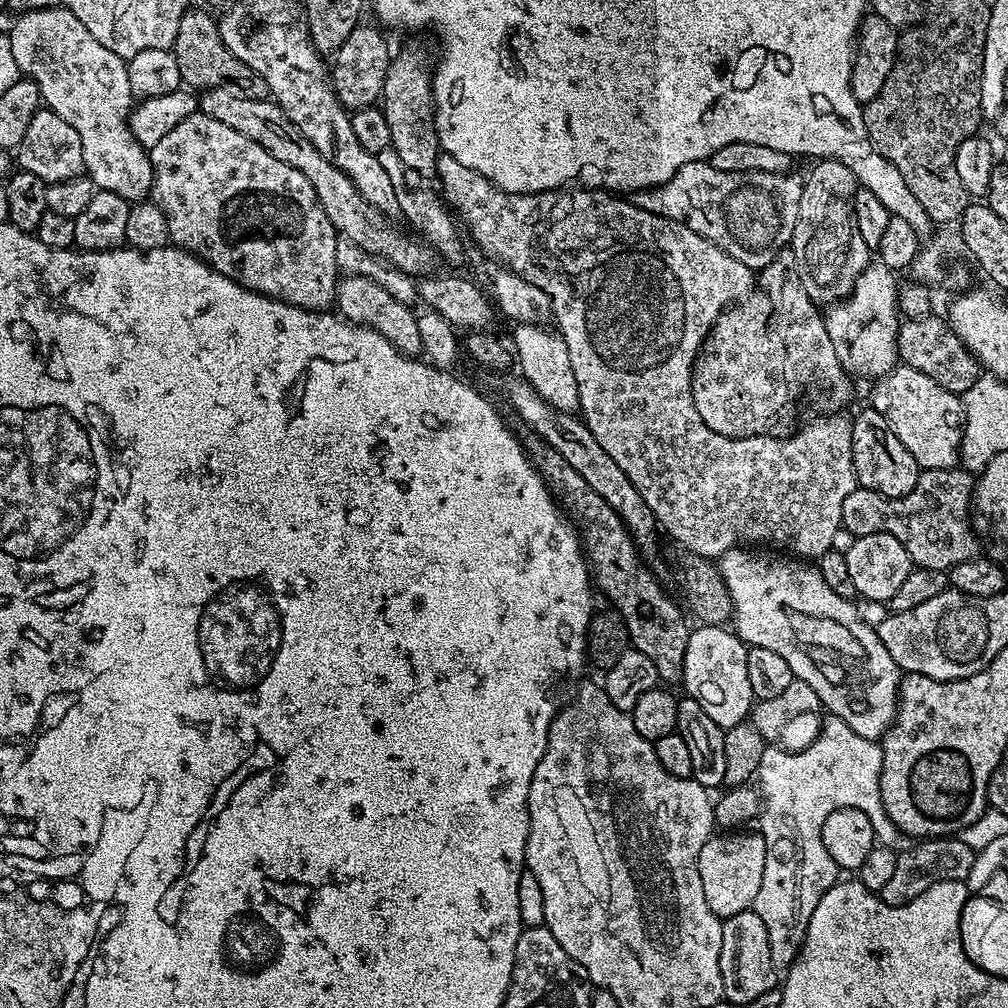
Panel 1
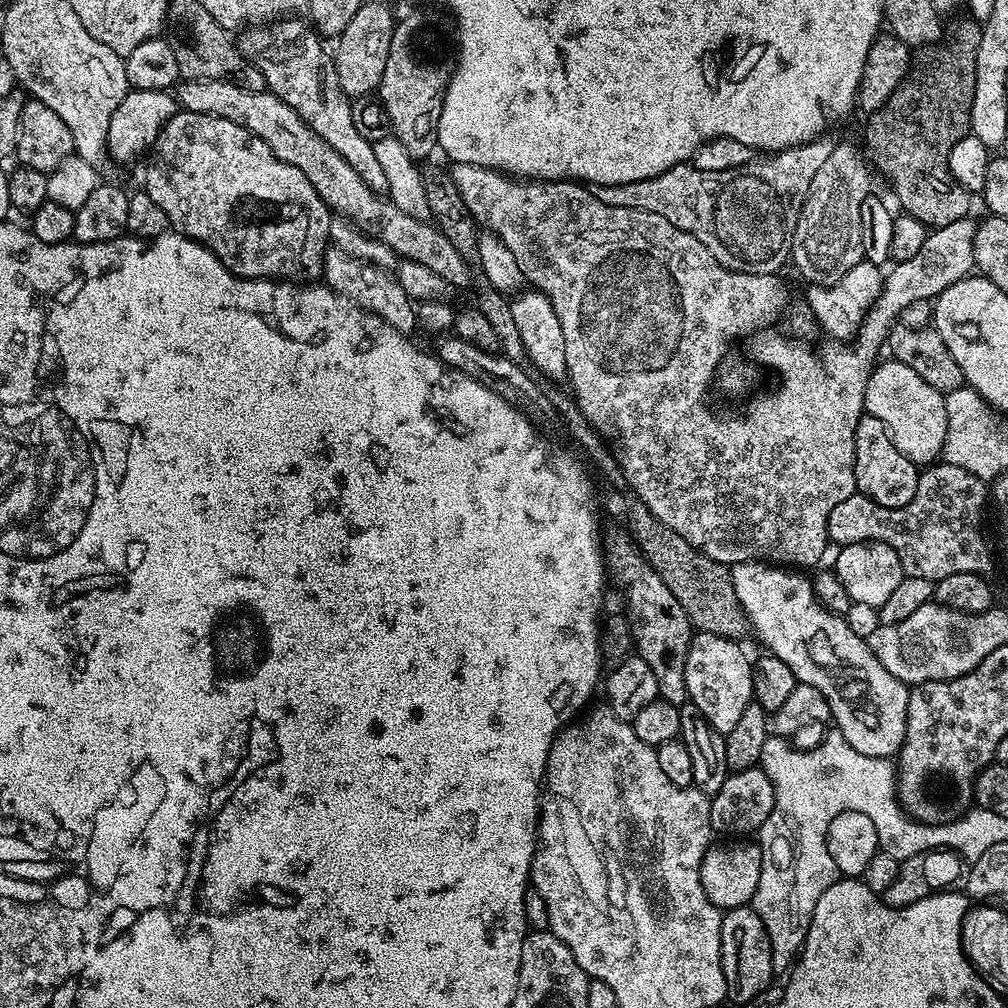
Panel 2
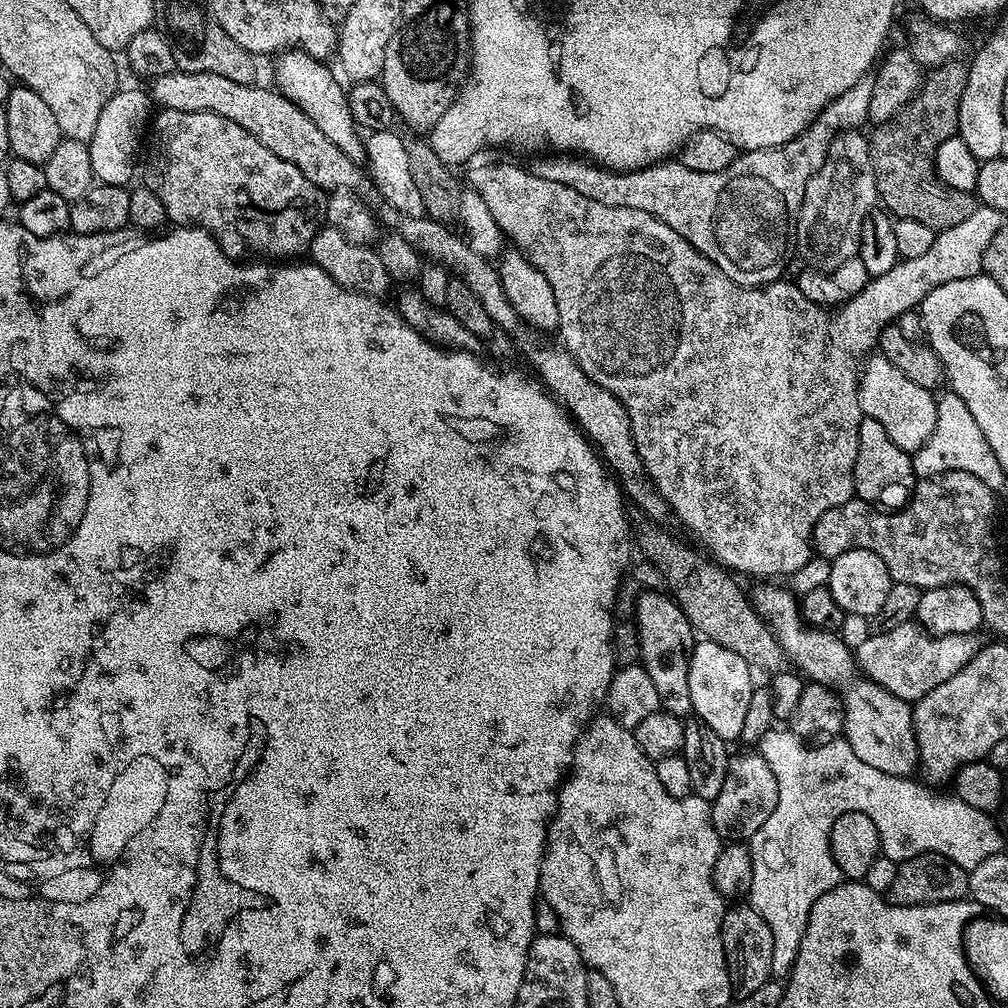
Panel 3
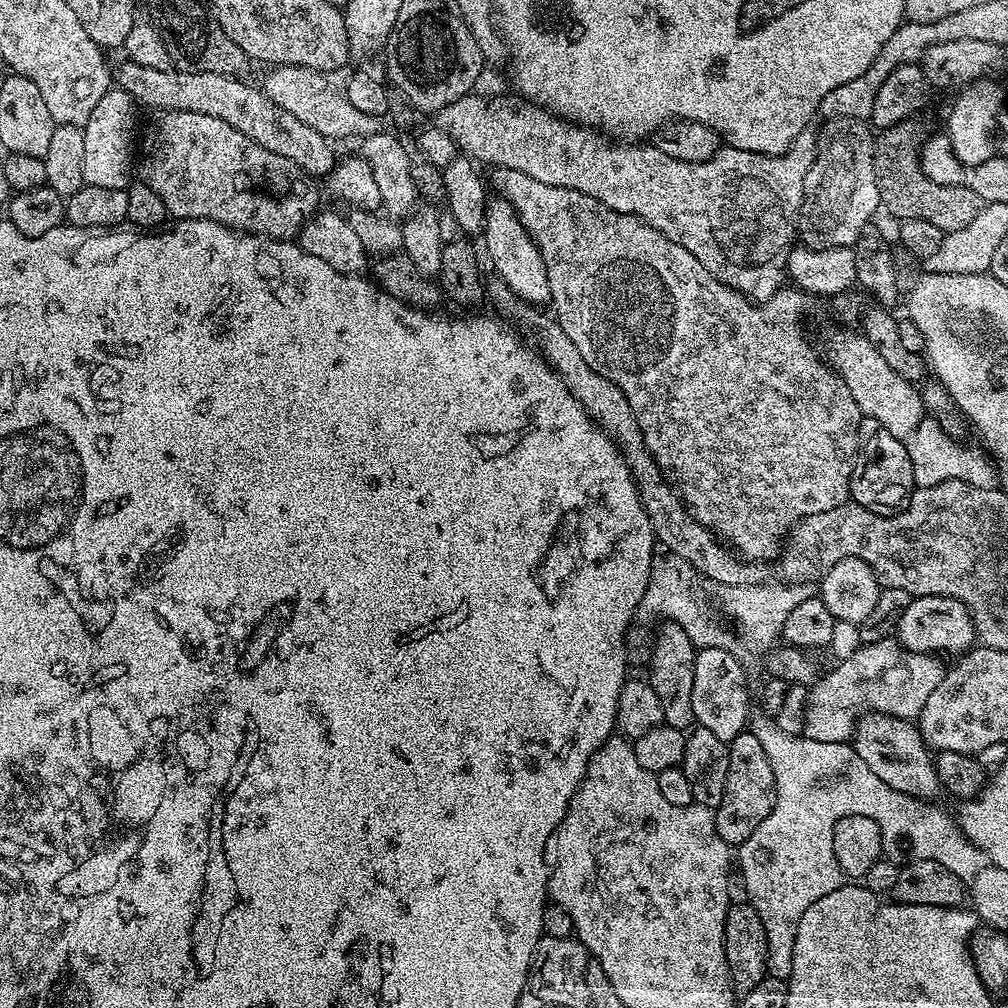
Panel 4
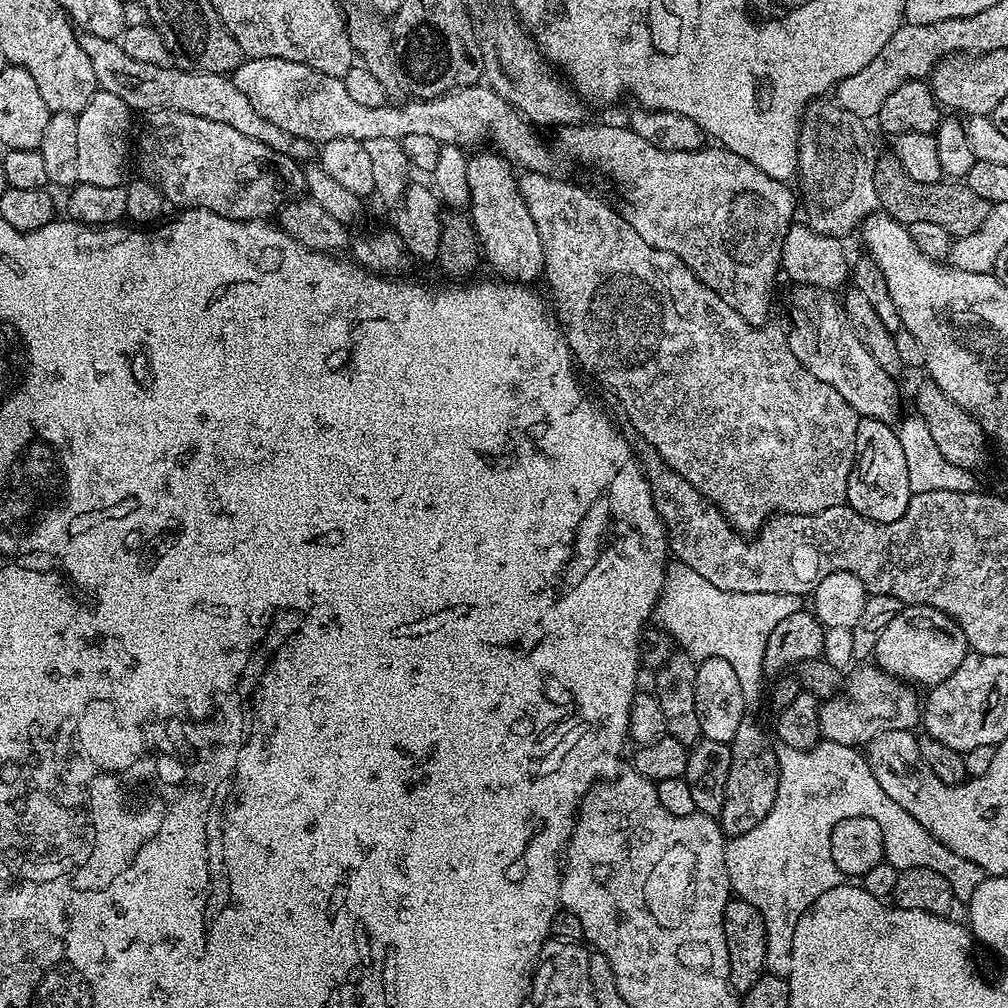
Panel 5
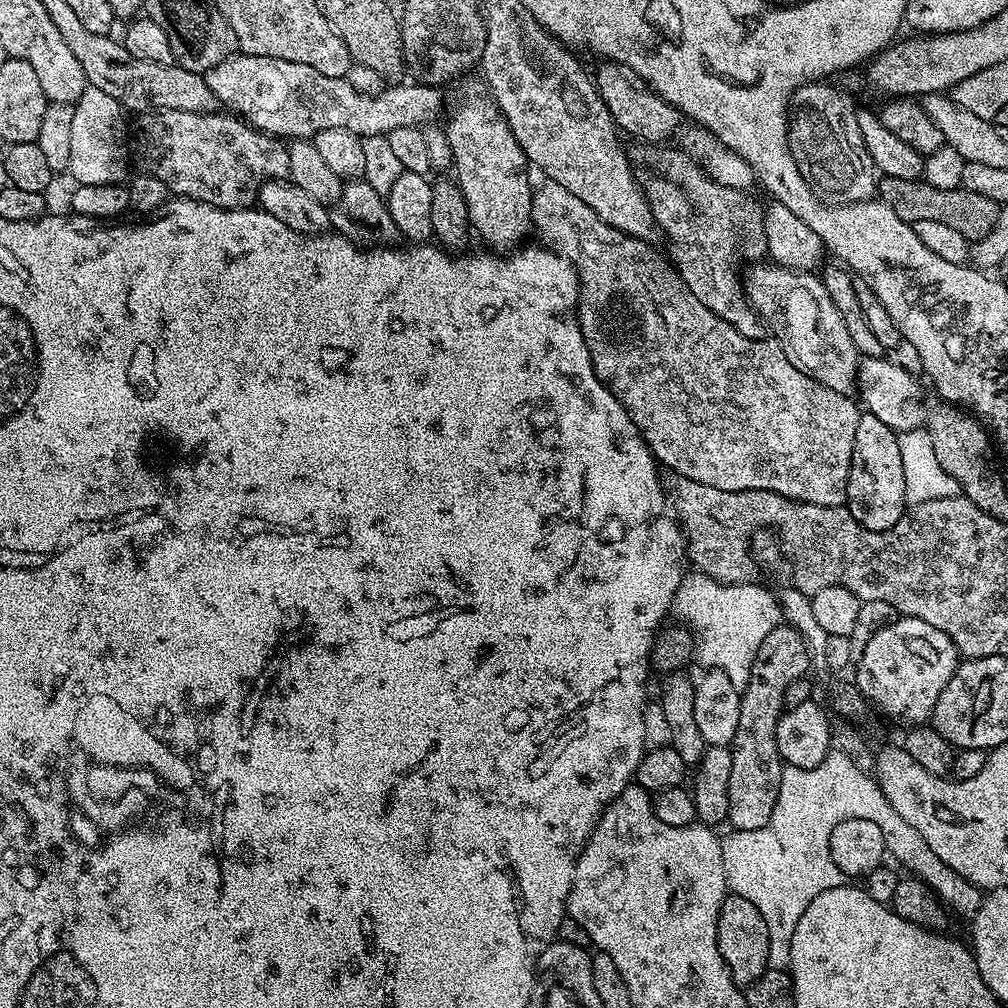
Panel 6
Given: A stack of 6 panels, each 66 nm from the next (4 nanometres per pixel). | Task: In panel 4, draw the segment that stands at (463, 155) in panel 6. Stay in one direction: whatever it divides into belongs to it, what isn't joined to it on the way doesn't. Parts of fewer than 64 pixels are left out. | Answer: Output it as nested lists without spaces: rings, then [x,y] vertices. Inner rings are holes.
[[[499,198],[487,201],[484,209],[484,231],[482,241],[488,256],[492,259],[491,271],[500,276],[514,290],[518,298],[528,304],[544,306],[551,301],[550,278],[546,274],[546,262],[542,262],[542,254],[536,243],[530,238],[526,226],[518,218],[514,206],[510,202]]]

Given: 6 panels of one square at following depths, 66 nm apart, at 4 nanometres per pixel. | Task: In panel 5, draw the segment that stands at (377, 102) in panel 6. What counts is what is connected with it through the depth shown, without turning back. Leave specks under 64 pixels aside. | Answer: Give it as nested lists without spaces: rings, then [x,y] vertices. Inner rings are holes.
[[[248,58],[231,73],[230,81],[246,98],[250,98],[250,106],[258,110],[262,118],[274,122],[274,126],[282,126],[292,136],[306,138],[313,142],[323,142],[334,138],[354,138],[355,140],[369,140],[370,138],[390,138],[403,141],[410,134],[426,134],[434,138],[436,143],[459,144],[469,146],[479,136],[485,136],[491,147],[512,161],[513,165],[530,172],[545,171],[552,156],[546,145],[540,141],[541,133],[529,124],[524,115],[514,106],[510,106],[492,88],[483,83],[473,84],[470,88],[457,88],[455,92],[447,92],[444,96],[435,96],[429,100],[411,98],[402,106],[362,106],[354,102],[346,90],[343,79],[327,76],[305,64],[290,62],[286,58]]]

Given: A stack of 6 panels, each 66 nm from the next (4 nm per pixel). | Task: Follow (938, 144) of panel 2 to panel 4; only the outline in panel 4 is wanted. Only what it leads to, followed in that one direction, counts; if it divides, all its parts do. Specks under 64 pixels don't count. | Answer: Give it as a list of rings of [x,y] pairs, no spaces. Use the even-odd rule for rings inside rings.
[[[919,119],[903,120],[894,126],[883,129],[875,137],[874,174],[878,182],[878,194],[883,211],[896,216],[897,221],[906,218],[918,218],[931,222],[943,232],[962,230],[969,222],[974,222],[984,209],[985,202],[974,194],[967,186],[947,188],[938,186],[938,182],[930,182],[920,169],[920,146],[926,139],[926,131],[919,124]]]

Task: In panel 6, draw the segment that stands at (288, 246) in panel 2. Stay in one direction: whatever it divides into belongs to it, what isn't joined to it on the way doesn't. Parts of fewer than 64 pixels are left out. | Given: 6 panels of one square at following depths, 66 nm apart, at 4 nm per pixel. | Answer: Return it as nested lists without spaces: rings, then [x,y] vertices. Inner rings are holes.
[[[162,108],[154,112],[143,113],[139,117],[140,129],[134,132],[134,152],[140,155],[140,164],[147,175],[158,178],[158,182],[166,182],[169,193],[173,197],[185,200],[201,200],[207,204],[213,204],[219,208],[251,208],[257,203],[260,195],[260,187],[268,180],[282,180],[288,175],[288,150],[283,139],[268,135],[267,132],[260,132],[257,128],[241,119],[236,114],[229,114],[224,110],[215,112],[187,112],[186,110],[170,110]]]

